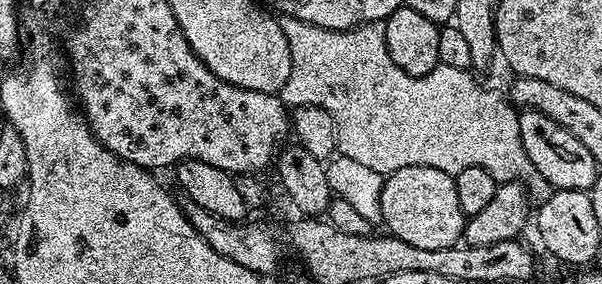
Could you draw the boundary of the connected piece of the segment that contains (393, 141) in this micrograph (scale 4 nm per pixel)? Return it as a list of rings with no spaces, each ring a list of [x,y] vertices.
[[[281,16],[280,22],[283,34],[287,34],[287,46],[291,46],[291,78],[287,78],[285,87],[281,89],[279,95],[286,105],[292,106],[294,109],[315,106],[322,107],[323,110],[327,111],[334,119],[334,126],[337,128],[336,151],[340,155],[352,158],[354,162],[360,162],[362,166],[368,166],[371,170],[382,174],[403,170],[403,166],[431,166],[435,170],[443,170],[450,174],[455,174],[459,170],[467,170],[467,166],[483,166],[483,170],[487,170],[487,174],[491,174],[491,178],[495,178],[500,183],[523,182],[526,189],[534,197],[544,198],[549,195],[551,189],[548,182],[538,172],[534,172],[531,158],[527,158],[527,150],[523,150],[523,138],[519,134],[518,109],[502,93],[501,97],[499,93],[492,92],[491,89],[477,84],[476,78],[472,76],[474,75],[472,71],[455,70],[455,66],[447,66],[442,63],[438,64],[437,68],[431,70],[431,74],[426,76],[412,76],[399,70],[399,66],[395,66],[395,62],[391,62],[391,54],[387,50],[387,42],[385,41],[385,25],[380,20],[370,24],[360,24],[357,28],[348,28],[345,32],[320,28],[294,16]]]

